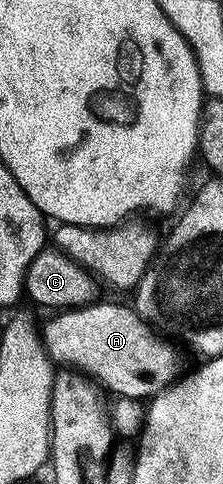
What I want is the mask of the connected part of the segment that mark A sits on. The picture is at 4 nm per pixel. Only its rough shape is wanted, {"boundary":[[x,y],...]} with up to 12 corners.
{"boundary":[[130,304],[48,317],[52,362],[116,398],[176,380],[174,347]]}

